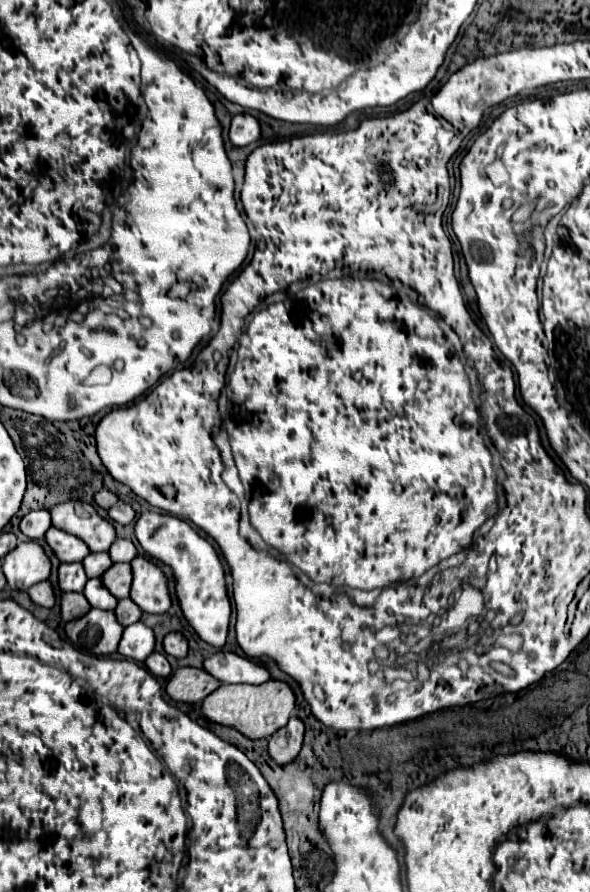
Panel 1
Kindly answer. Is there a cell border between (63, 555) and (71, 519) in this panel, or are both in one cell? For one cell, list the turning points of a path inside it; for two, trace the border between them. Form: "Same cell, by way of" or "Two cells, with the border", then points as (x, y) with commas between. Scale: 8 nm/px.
Two cells, with the border (51, 527), (58, 528), (58, 530), (63, 530), (79, 538), (82, 542), (86, 543), (91, 553)

